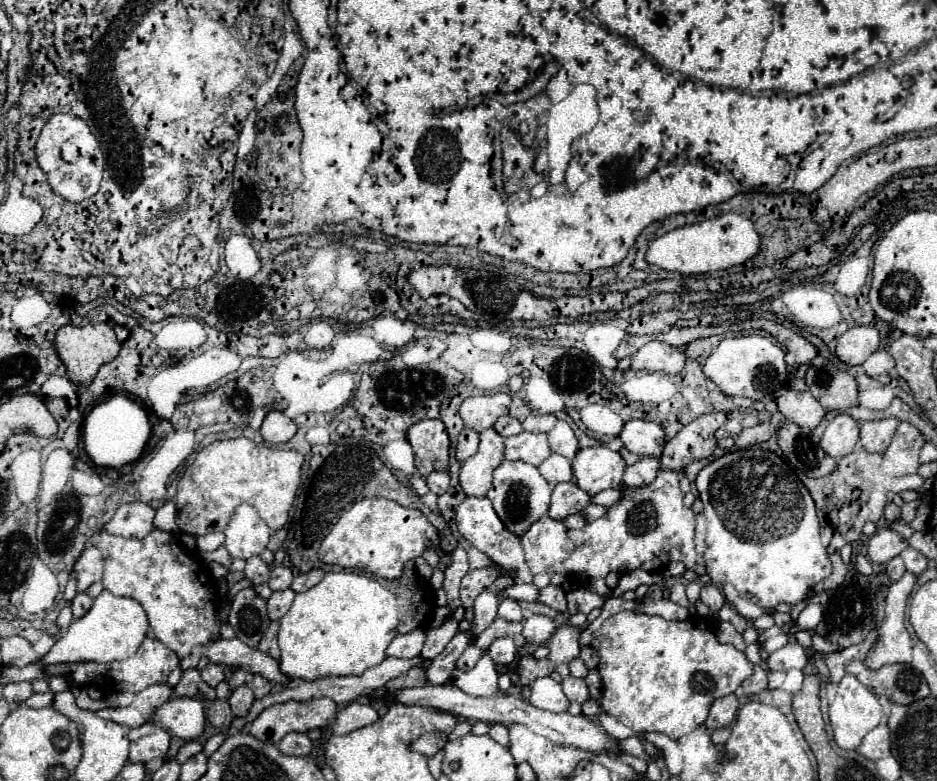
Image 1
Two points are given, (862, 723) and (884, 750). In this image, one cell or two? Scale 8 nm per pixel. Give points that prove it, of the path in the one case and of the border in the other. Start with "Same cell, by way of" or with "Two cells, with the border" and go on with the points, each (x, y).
Two cells, with the border (857, 750), (861, 745), (862, 739), (874, 727), (877, 727), (885, 720)

